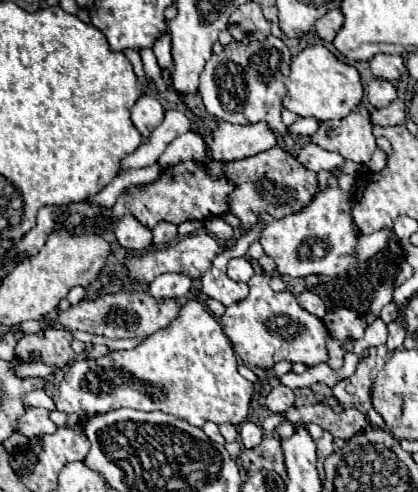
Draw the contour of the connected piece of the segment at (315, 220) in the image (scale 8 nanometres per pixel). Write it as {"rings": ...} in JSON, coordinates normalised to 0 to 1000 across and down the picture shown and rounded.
{"rings":[[[813,356],[809,384],[770,384],[751,413],[708,437],[694,437],[670,449],[641,453],[622,474],[622,494],[632,514],[646,518],[660,535],[660,551],[689,563],[737,563],[737,559],[785,559],[847,567],[856,559],[856,543],[847,535],[852,506],[852,470],[837,453],[837,400],[833,392],[847,384],[847,360]]]}

